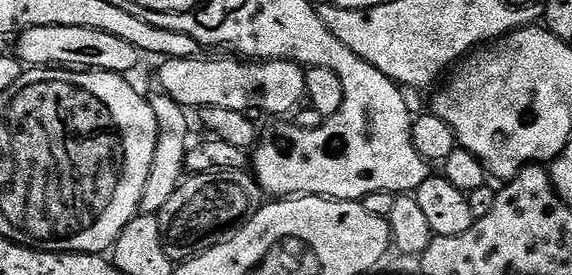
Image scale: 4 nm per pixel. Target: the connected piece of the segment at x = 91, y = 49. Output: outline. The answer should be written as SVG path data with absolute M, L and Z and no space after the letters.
M28 28L24 33L17 35L18 50L16 57L26 68L69 68L79 72L87 70L106 70L110 74L129 75L129 70L138 66L140 51L132 48L132 44L119 40L109 32L96 32L92 28Z

